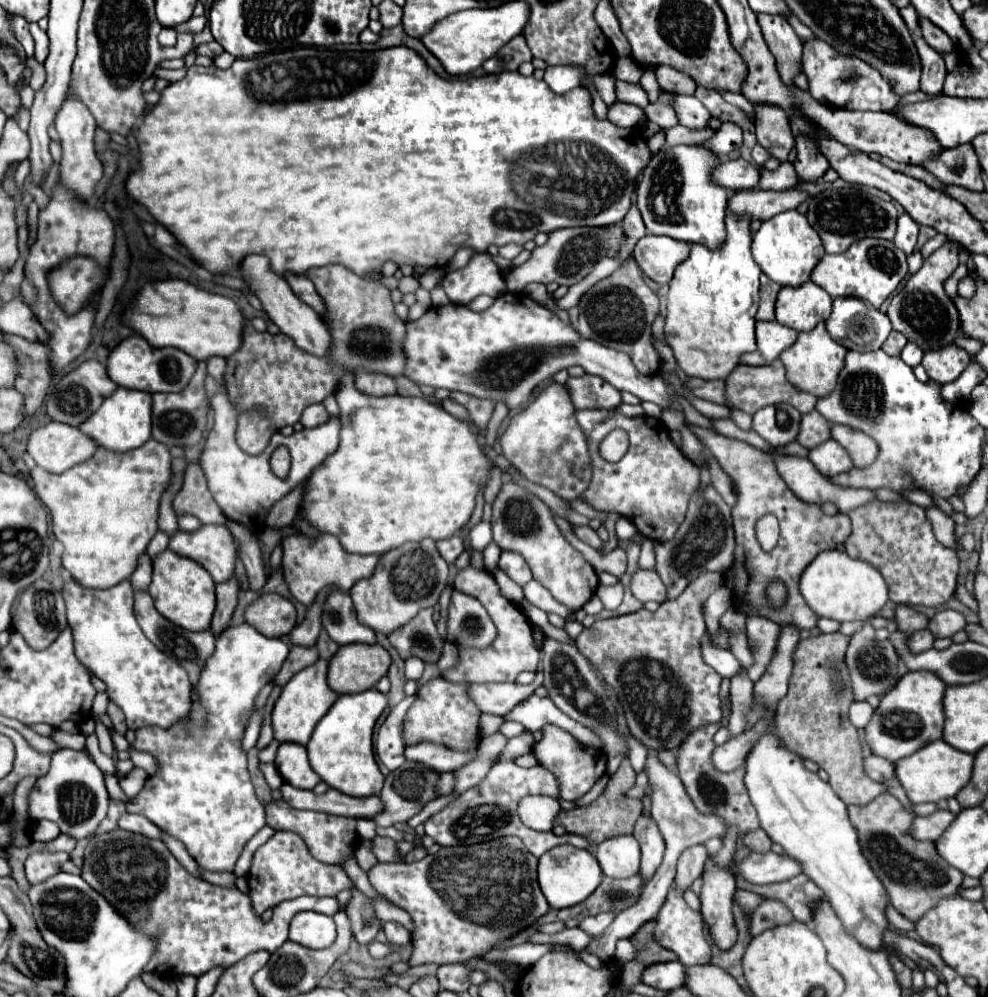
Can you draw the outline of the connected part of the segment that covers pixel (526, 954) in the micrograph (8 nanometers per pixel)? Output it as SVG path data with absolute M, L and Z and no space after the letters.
M521 944L511 948L495 948L483 955L483 959L489 962L504 960L508 962L519 962L523 966L535 964L543 954L547 954L555 944Z

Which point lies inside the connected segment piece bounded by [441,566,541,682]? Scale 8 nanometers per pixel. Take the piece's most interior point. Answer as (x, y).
(514, 650)

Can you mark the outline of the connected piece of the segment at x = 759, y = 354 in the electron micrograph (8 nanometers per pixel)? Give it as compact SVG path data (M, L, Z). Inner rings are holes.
M757 322L757 350L749 354L741 354L739 364L749 366L765 366L779 358L783 350L793 346L797 340L797 332L779 324L779 322Z

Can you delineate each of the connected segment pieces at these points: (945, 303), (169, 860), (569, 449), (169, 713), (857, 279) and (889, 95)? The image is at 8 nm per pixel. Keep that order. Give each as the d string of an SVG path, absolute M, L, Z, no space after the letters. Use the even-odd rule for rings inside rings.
M951 242L943 244L943 248L935 250L923 262L921 270L907 280L905 288L897 292L889 304L887 316L893 324L893 330L899 330L901 334L907 336L907 340L919 344L923 350L941 348L957 338L959 314L955 304L949 300L949 296L943 290L943 282L955 272L957 266L959 266L959 246Z
M113 830L107 834L97 834L89 840L85 848L85 864L83 864L83 880L91 884L97 892L101 892L113 906L117 906L131 922L135 922L137 928L145 930L147 934L155 934L159 938L157 950L147 964L145 972L161 972L169 974L205 974L213 966L231 966L237 960L245 958L251 952L267 950L275 952L283 946L283 942L289 936L289 918L293 914L299 914L301 910L313 910L321 914L333 916L337 910L341 910L341 904L337 898L313 898L313 896L301 896L297 900L287 900L275 906L273 918L269 922L263 922L259 914L255 914L251 896L243 894L237 888L223 888L209 884L205 880L193 878L185 872L185 868L173 858L173 854L167 850L167 846L161 840L151 840L141 834L125 832L125 830Z
M549 382L525 410L511 418L507 430L499 438L499 444L501 454L515 464L529 482L549 488L567 502L581 498L589 486L593 464L587 448L587 436L577 424L575 406L565 384Z
M71 580L63 586L63 598L67 604L67 622L73 630L75 656L105 682L109 698L125 714L127 728L169 728L189 712L189 676L145 638L133 614L133 588L129 580L109 590L85 590Z
M863 238L851 244L851 248L843 254L827 254L815 266L811 280L827 290L831 298L837 296L853 296L867 300L875 308L879 308L889 294L899 286L899 282L907 276L907 254L897 250L897 246L889 240L879 238Z
M817 38L803 44L803 72L809 78L809 94L813 94L813 98L821 102L829 102L831 106L845 106L845 110L889 112L899 102L899 96L891 90L889 82L877 70L855 56L839 54Z

